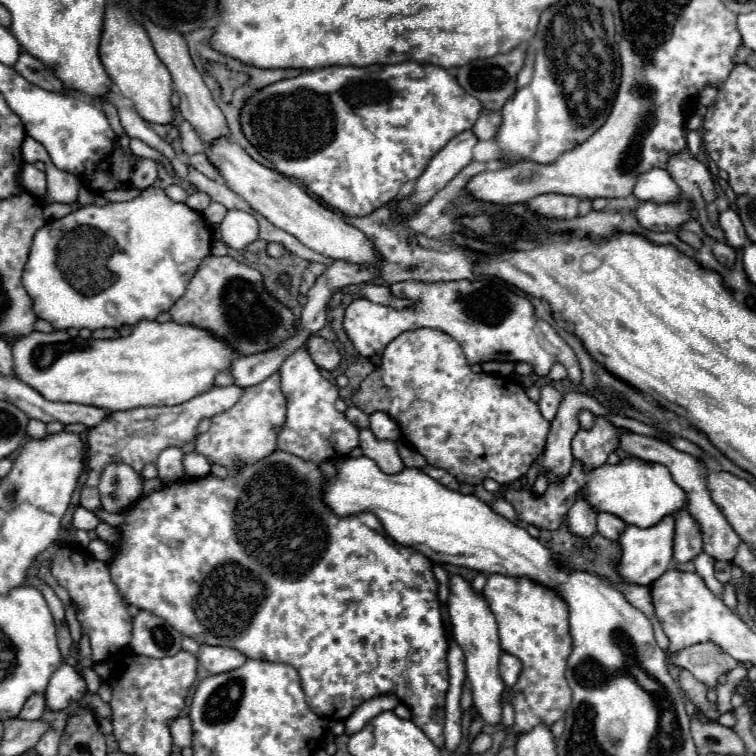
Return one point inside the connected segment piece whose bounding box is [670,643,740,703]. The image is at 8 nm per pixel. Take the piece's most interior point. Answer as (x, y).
(706, 661)

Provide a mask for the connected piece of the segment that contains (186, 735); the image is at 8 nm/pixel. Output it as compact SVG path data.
M176 717L170 723L170 733L172 733L172 743L180 749L192 743L192 723L188 721L188 717Z

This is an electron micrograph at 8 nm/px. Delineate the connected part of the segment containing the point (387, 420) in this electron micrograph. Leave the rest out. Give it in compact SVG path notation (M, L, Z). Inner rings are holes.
M374 411L370 413L370 429L378 439L390 439L390 441L398 441L400 435L400 427L398 423L384 411Z

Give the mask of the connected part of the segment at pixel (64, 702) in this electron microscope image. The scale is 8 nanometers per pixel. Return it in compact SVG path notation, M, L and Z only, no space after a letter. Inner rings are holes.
M62 663L60 669L52 675L46 697L46 709L50 711L68 711L74 701L86 693L86 681L76 673L74 667Z

